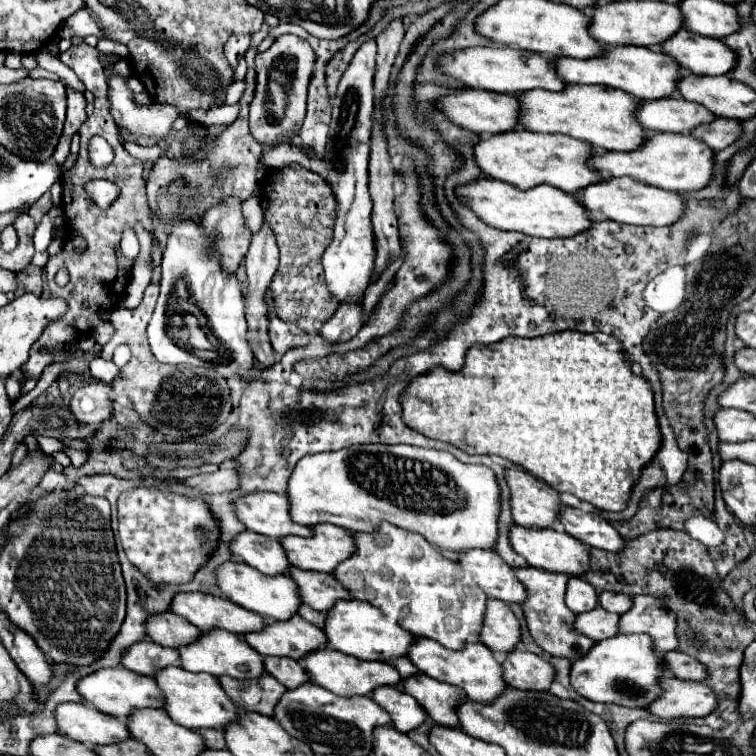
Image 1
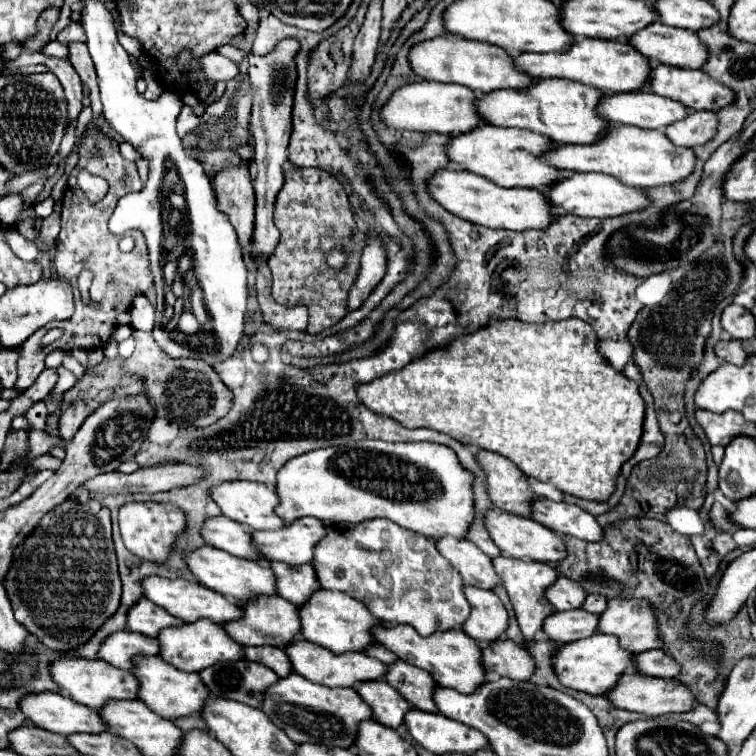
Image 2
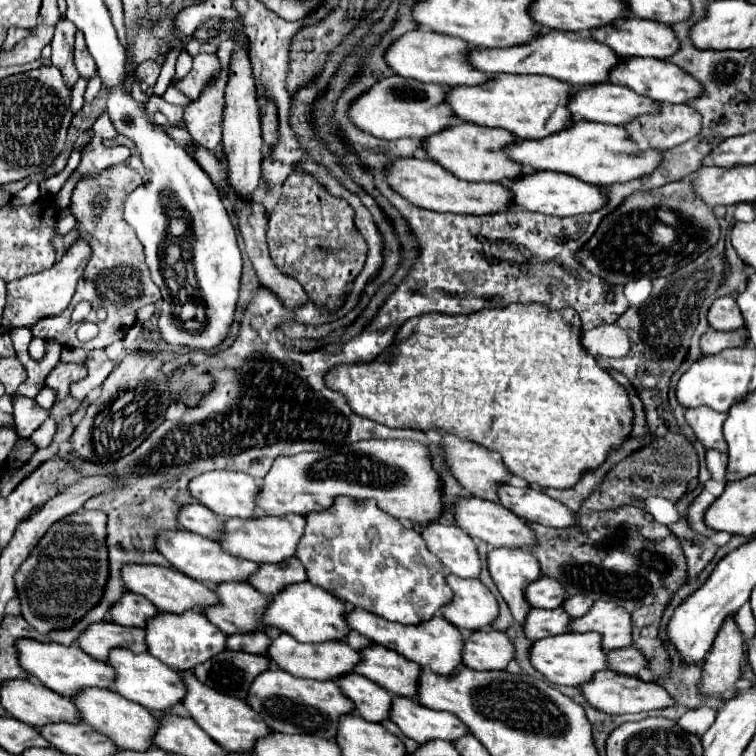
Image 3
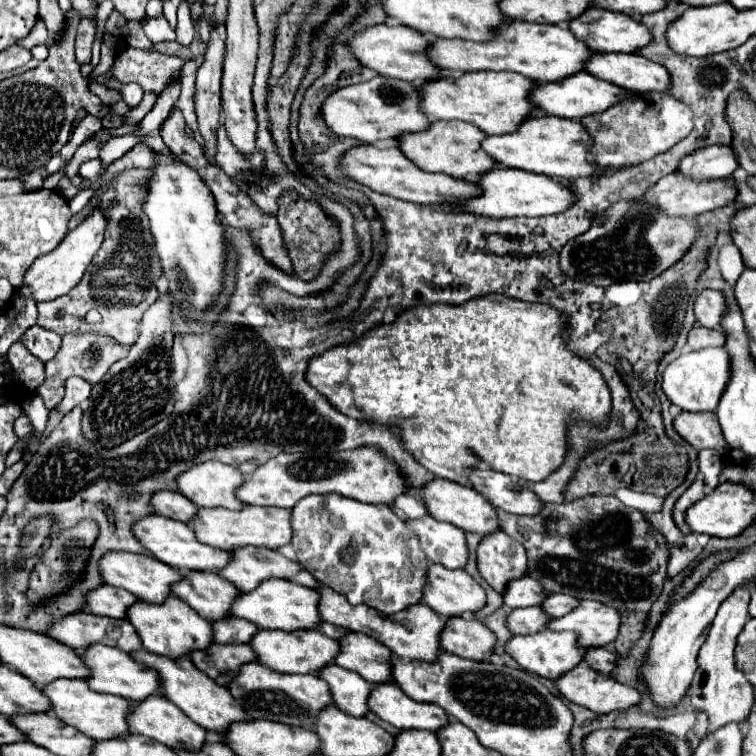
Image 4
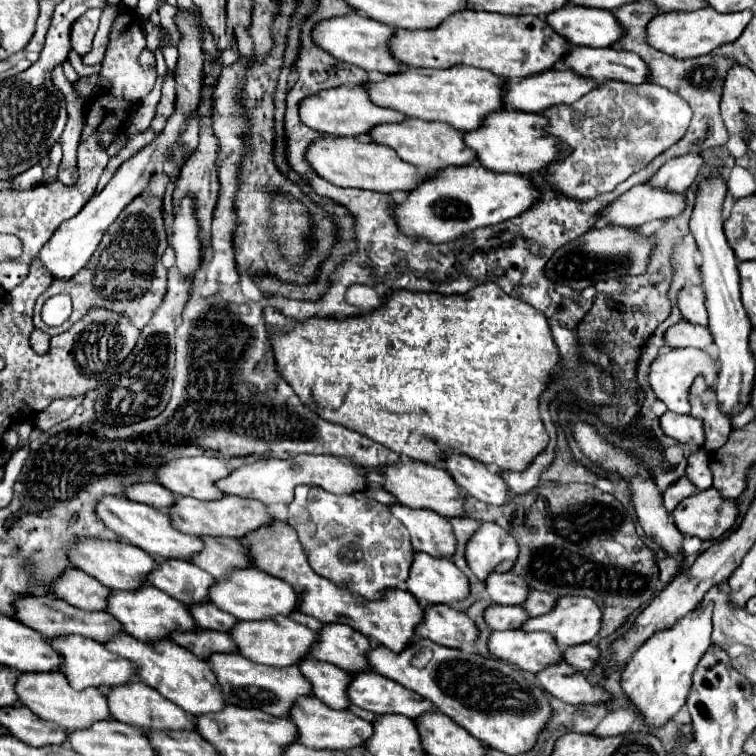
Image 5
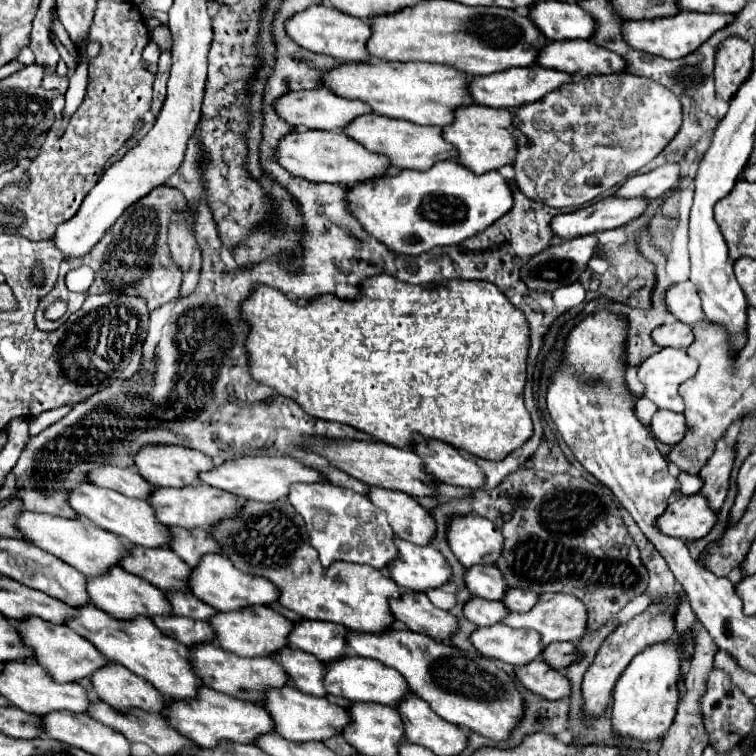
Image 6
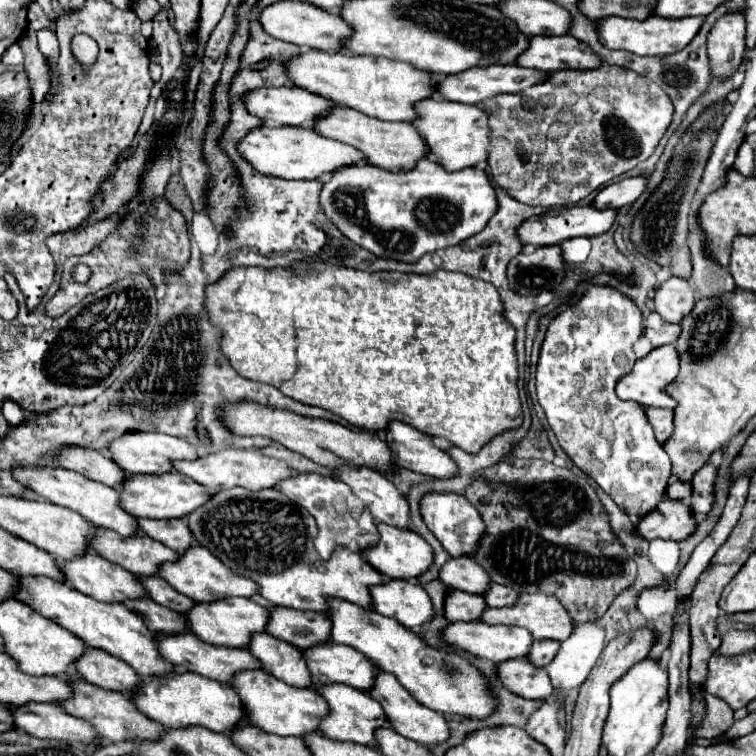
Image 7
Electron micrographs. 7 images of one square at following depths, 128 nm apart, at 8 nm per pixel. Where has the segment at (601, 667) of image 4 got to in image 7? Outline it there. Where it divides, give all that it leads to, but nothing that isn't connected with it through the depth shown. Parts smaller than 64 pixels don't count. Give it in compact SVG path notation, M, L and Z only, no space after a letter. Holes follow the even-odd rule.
M534 640L530 646L530 652L526 656L528 662L532 662L534 666L546 666L552 662L552 658L556 656L560 644L554 640Z

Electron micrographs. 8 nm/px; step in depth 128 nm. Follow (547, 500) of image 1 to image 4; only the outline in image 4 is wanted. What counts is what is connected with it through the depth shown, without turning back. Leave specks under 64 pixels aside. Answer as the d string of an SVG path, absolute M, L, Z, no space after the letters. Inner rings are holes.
M504 294L476 296L458 306L420 304L400 312L392 324L378 324L352 342L312 356L306 380L344 416L386 424L392 434L398 434L406 452L438 478L466 484L466 470L480 460L492 470L538 482L564 460L568 420L584 418L602 424L610 414L610 390L604 378L590 362L566 350L564 336L566 320L560 312Z

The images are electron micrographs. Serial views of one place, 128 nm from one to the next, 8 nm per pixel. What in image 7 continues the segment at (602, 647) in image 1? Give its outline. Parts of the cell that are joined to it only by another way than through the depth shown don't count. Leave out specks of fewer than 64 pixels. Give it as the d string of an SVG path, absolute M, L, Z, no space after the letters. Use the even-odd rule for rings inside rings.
M452 622L440 632L440 640L476 658L486 658L498 664L510 658L524 658L534 638L526 628L520 628L520 626L488 626L484 622Z

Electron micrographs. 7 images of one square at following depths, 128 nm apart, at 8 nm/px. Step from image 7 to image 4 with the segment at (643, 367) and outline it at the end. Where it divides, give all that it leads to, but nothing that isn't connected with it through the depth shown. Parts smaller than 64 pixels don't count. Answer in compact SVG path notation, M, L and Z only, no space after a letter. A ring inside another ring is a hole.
M706 348L688 352L670 362L662 374L662 390L666 398L688 412L712 412L728 384L728 354L724 348Z

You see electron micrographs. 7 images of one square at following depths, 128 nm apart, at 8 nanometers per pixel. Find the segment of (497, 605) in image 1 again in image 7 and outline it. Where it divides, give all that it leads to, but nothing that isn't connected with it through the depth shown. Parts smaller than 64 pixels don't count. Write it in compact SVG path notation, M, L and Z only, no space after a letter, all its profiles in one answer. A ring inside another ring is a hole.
M384 522L376 524L376 528L378 528L378 534L380 534L380 540L376 544L372 544L372 548L364 548L362 556L378 572L386 574L388 578L412 578L412 576L420 576L432 564L432 548L416 532L412 532L408 528L388 526Z

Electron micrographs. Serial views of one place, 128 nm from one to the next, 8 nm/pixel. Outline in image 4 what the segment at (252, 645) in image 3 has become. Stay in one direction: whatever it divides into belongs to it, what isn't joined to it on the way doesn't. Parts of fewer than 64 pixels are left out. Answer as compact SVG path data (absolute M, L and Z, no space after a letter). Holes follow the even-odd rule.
M226 616L212 622L214 640L222 644L246 644L252 638L252 632L258 630L252 622L236 616Z

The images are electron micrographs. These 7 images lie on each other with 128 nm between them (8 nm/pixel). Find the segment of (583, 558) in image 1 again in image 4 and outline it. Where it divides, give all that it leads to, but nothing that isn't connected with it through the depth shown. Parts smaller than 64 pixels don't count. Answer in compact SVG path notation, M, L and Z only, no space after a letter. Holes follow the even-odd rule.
M434 478L434 480L428 480L424 486L420 486L420 496L426 504L428 514L434 516L436 520L450 522L462 530L476 532L480 536L496 532L500 528L496 510L492 508L492 504L488 504L488 500L484 500L474 488L470 488L466 484L458 484L458 482L444 480L444 478Z

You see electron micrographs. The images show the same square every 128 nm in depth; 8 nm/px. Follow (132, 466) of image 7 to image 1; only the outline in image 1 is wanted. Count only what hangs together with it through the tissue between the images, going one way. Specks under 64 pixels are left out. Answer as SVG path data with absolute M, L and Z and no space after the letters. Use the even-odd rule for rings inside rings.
M250 492L234 500L232 508L238 520L252 532L270 538L284 538L288 534L312 536L312 530L308 526L292 522L292 518L288 516L288 500L284 494Z

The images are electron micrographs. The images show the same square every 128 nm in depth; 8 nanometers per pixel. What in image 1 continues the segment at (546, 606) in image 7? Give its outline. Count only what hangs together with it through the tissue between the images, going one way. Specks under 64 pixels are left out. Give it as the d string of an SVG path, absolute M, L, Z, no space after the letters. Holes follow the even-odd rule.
M632 596L632 608L624 614L620 614L618 632L622 634L648 634L652 636L652 648L660 654L666 654L670 650L676 650L676 616L664 608L664 602L654 596Z

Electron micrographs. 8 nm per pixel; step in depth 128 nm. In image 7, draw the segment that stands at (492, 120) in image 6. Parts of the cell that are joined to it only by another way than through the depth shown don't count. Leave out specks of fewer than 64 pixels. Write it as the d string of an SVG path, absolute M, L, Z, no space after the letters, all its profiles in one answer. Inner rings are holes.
M426 98L414 104L416 118L410 122L422 140L428 146L428 154L434 162L444 166L448 172L462 170L486 160L490 142L488 142L488 124L486 114L472 104L448 102L440 98Z

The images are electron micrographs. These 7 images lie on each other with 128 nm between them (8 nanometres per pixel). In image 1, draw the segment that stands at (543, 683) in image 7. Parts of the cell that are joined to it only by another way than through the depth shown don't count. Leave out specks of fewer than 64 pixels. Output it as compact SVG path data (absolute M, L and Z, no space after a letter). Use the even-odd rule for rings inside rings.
M678 678L660 680L662 694L646 710L662 720L708 716L716 708L716 696L704 682L686 682Z

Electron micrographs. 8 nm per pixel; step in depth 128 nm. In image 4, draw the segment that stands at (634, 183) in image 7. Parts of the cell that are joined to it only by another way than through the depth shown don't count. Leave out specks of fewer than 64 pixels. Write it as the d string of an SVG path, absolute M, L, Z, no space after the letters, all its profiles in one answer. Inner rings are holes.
M706 146L684 156L676 172L690 180L716 180L726 178L738 168L734 152L730 146Z

